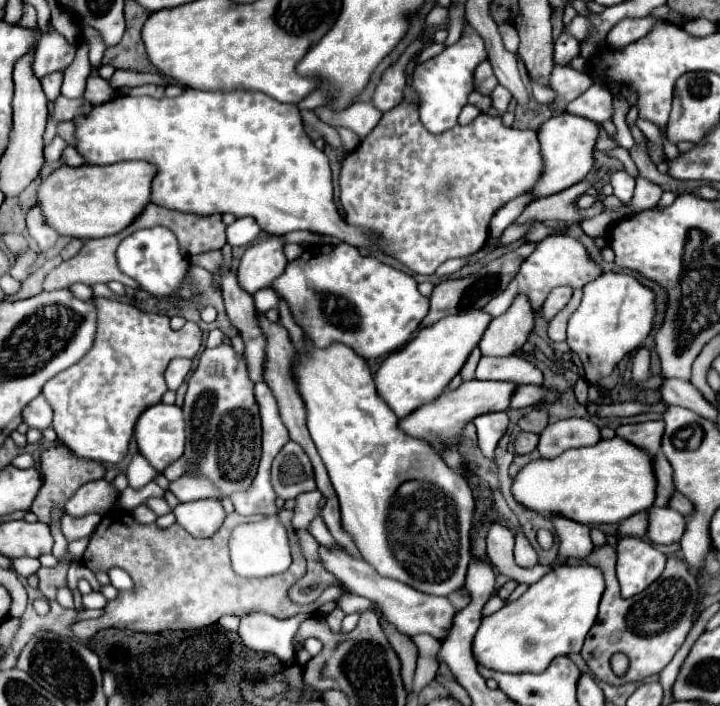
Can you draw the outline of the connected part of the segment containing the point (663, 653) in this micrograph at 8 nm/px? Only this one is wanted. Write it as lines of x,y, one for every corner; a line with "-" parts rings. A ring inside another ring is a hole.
611,544
595,546
593,552
585,558
585,562
601,568
607,588
599,604
597,620
585,638
581,650
583,660
599,680
613,686
643,680
647,676
657,676
671,662
693,626
693,612
699,600
699,586
695,576
689,572
687,564
681,558
671,556
667,560
665,572
657,582
653,582
645,592
623,600
615,578
615,548
-
617,652
629,658
629,668
623,676
617,676
609,664
611,656

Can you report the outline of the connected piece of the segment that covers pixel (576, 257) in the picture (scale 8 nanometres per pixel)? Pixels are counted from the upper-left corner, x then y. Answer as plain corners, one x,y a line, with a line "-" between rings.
549,234
545,240
541,240
533,254
521,264
519,274
513,278
513,282
501,292
497,294
485,308
483,312
487,312
489,316
497,318
501,316
513,302
513,298
517,294
527,294
529,300
533,302
533,308
539,310
547,298
547,294
557,288
557,286
571,286
571,288
583,288
587,282
595,280
601,274
599,266
589,258
589,252
585,250
585,246
581,242
577,242
575,238
571,238
569,234

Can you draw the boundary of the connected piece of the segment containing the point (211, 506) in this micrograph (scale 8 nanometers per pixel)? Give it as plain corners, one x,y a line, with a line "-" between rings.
195,500
179,504
173,514
177,516
177,524
195,538
213,536
225,520
225,510
219,500

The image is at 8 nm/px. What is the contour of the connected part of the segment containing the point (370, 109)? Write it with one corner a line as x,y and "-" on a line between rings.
351,104
345,112
337,112
337,116
333,116
333,112
329,112
327,108
317,108
315,110
317,118
325,124
341,124
343,128
351,128
353,132
357,132
361,136
361,140
377,126
377,122
381,120
381,112
371,104

